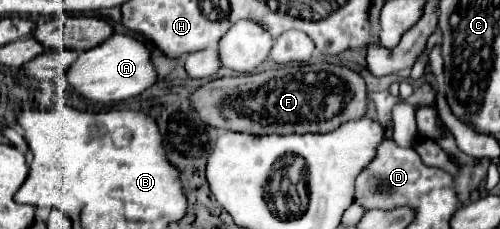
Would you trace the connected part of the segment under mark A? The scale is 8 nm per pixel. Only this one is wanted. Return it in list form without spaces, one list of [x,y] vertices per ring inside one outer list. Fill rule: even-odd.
[[[114,34],[102,46],[82,52],[78,56],[78,62],[74,62],[74,68],[66,72],[66,80],[82,96],[94,102],[126,100],[142,94],[146,88],[150,88],[158,80],[158,72],[150,56],[152,56],[152,50],[148,42],[130,34]]]

